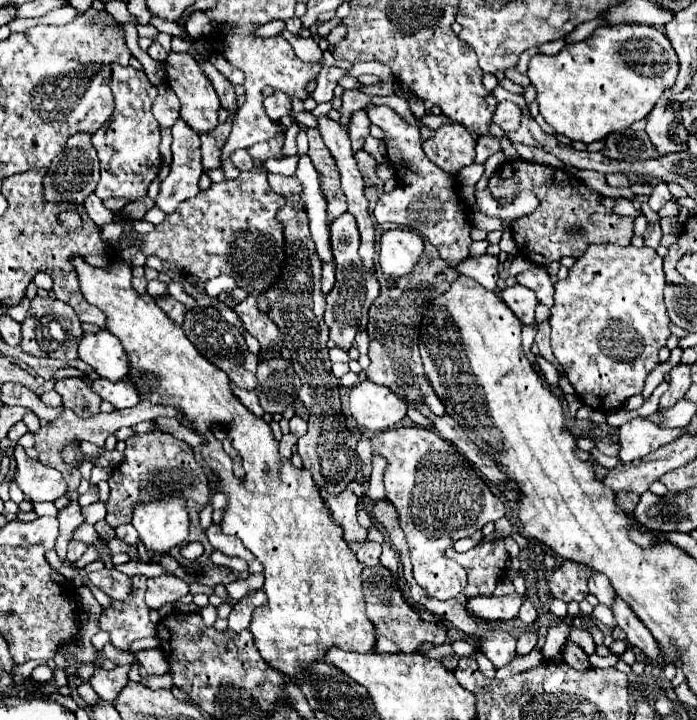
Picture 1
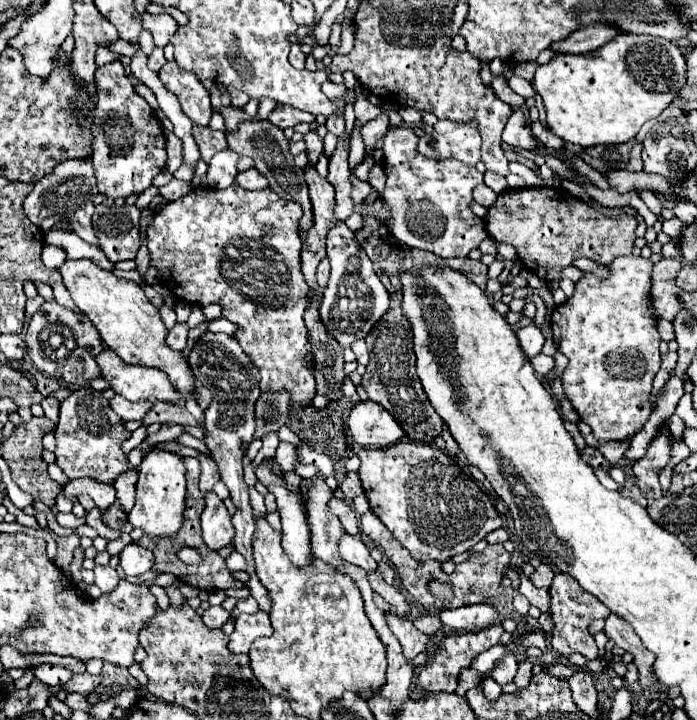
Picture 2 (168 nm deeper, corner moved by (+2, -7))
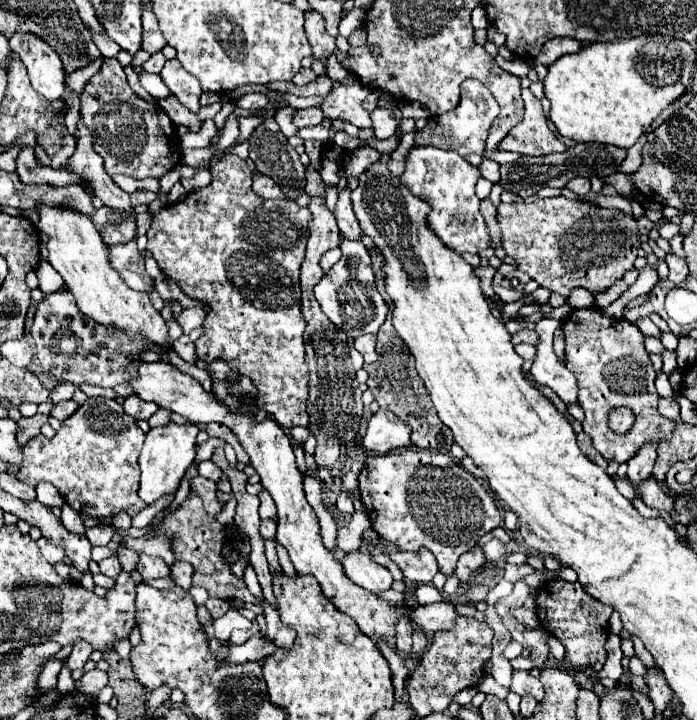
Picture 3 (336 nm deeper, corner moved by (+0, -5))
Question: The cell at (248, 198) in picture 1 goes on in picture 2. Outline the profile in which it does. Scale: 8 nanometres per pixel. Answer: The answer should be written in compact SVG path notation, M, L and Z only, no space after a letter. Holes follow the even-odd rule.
M234 183L228 189L194 187L188 195L156 209L154 219L148 225L150 265L158 269L162 285L186 303L218 303L222 307L222 317L238 325L234 337L258 367L262 377L260 389L266 393L288 391L290 411L294 415L300 415L310 407L316 397L312 371L304 363L304 357L308 355L308 335L304 325L308 285L300 271L300 217L300 205L280 199L272 189L248 191Z

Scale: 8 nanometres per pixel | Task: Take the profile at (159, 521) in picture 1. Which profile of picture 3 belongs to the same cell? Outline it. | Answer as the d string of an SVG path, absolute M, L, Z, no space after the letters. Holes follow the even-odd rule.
M168 423L164 427L156 427L156 429L150 429L146 433L144 449L142 449L140 459L138 459L140 469L142 469L138 495L146 505L152 505L160 497L174 495L178 491L178 485L180 485L186 469L194 461L194 455L196 455L196 435L198 435L198 427L192 423L186 423L186 425Z

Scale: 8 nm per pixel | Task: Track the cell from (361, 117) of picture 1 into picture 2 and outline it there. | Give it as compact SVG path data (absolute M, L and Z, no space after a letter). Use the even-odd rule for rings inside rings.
M380 113L376 119L368 121L368 123L362 127L362 139L364 139L364 145L370 147L370 149L374 149L376 141L382 139L382 137L386 135L386 129L388 129L388 127L390 127L390 123L388 123L388 117L386 117L384 113Z

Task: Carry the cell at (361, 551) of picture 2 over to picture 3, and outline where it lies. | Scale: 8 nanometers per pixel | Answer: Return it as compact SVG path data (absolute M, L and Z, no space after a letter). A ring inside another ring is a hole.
M358 547L350 553L346 553L342 559L342 567L350 581L354 581L356 585L360 585L368 591L388 589L394 581L390 571L386 567L378 565L364 547Z

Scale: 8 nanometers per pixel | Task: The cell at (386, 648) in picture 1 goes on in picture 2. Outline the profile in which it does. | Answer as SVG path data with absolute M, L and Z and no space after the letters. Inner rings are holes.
M466 669L466 671L462 671L460 673L460 683L458 683L458 689L456 689L456 693L458 695L462 695L462 697L466 697L466 693L470 691L470 689L474 689L474 685L482 685L482 681L484 681L484 673L480 673L480 671L476 671L476 669Z

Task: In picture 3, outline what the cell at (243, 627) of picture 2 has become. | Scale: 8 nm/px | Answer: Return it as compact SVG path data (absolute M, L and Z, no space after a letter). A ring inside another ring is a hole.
M254 635L242 645L228 643L228 649L230 649L230 655L228 655L230 663L246 663L246 661L262 661L264 657L272 655L276 645L262 635Z

